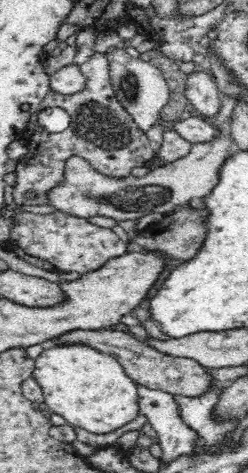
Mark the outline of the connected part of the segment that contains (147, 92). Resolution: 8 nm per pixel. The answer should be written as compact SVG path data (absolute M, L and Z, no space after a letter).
M111 49L104 56L111 62L109 74L113 74L112 87L116 99L124 107L124 110L132 116L134 123L148 133L161 119L161 110L170 100L170 88L157 66L140 57L131 58L123 49Z

